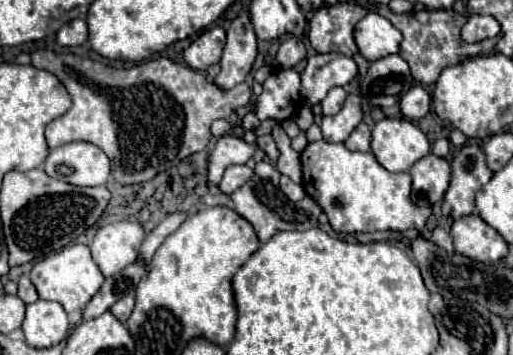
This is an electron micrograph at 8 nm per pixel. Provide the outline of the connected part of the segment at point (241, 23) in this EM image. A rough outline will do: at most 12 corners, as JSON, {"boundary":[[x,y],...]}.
{"boundary":[[247,16],[227,30],[215,84],[245,82],[257,56],[257,38]]}

